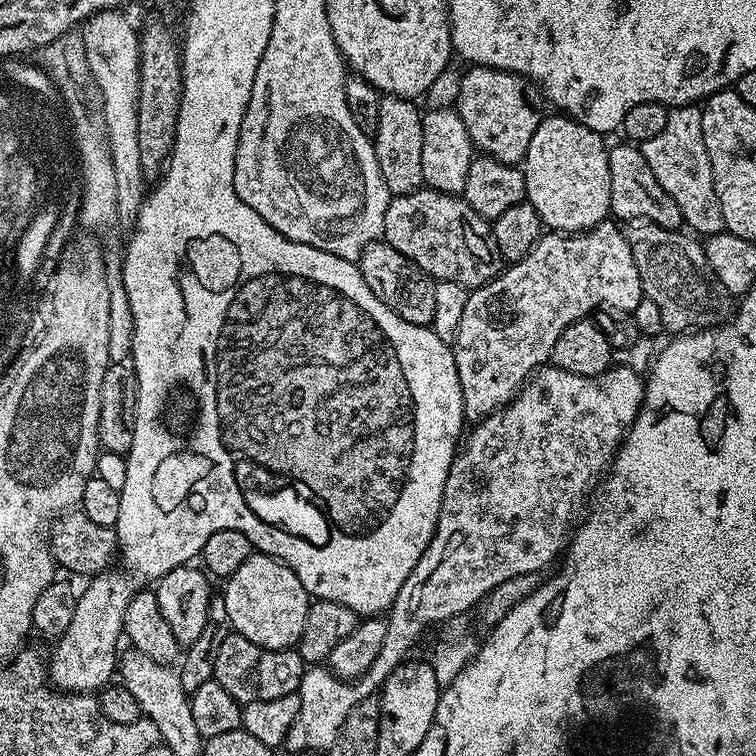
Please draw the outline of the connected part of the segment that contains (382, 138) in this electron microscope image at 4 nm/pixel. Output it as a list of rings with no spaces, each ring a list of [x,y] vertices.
[[[384,96],[380,102],[378,130],[374,137],[374,143],[378,158],[378,170],[382,170],[382,182],[386,182],[392,196],[405,196],[425,187],[422,178],[422,126],[424,125],[424,118],[421,109],[416,109],[416,106],[413,101],[403,100],[400,96]]]

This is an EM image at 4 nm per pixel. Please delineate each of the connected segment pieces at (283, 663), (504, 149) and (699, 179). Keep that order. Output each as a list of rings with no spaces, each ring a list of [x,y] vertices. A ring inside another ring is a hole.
[[[229,631],[228,637],[218,649],[218,662],[214,662],[212,675],[241,704],[270,702],[270,698],[282,698],[291,692],[299,692],[306,665],[299,651],[292,648],[263,648],[242,634]]]
[[[479,66],[467,70],[460,77],[455,109],[460,113],[462,126],[466,126],[466,134],[470,134],[473,149],[503,164],[519,165],[526,150],[530,150],[534,130],[545,118],[545,97],[537,85],[517,72]]]
[[[699,107],[671,109],[665,128],[655,138],[646,141],[642,151],[650,170],[654,170],[654,178],[658,178],[658,186],[662,186],[662,190],[666,190],[666,194],[678,202],[684,224],[693,233],[701,232],[696,234],[707,238],[725,231],[722,206],[718,206],[718,194],[714,190],[710,154],[706,150],[706,138],[702,138],[702,114]]]

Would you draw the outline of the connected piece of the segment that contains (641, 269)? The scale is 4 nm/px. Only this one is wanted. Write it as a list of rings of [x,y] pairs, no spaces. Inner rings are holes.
[[[629,220],[623,233],[628,239],[630,254],[634,254],[634,266],[638,266],[638,278],[642,282],[644,295],[647,300],[654,302],[654,306],[658,306],[659,312],[662,313],[665,333],[687,334],[701,328],[715,328],[733,315],[733,297],[729,296],[722,282],[718,282],[714,270],[710,270],[706,262],[704,245],[699,239],[693,238],[687,231],[663,228],[649,220]]]

